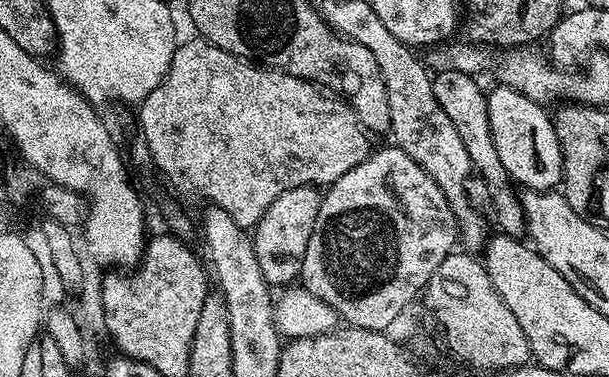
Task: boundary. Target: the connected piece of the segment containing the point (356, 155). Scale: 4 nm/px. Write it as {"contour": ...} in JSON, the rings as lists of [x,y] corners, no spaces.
{"contour":[[[201,36],[188,39],[183,46],[182,43],[175,45],[172,64],[168,64],[168,72],[164,72],[160,84],[149,95],[148,101],[150,103],[145,103],[144,109],[153,149],[163,159],[179,158],[188,169],[195,170],[206,181],[205,189],[213,195],[215,202],[239,220],[257,218],[258,214],[264,212],[264,208],[268,208],[268,204],[272,204],[272,200],[276,200],[276,196],[284,196],[297,190],[321,192],[328,184],[332,184],[332,180],[336,180],[336,176],[344,176],[344,172],[352,168],[360,168],[368,160],[372,160],[376,153],[374,142],[370,139],[365,124],[362,123],[363,115],[351,98],[344,97],[340,91],[325,82],[317,82],[308,76],[300,76],[296,72],[288,72],[275,66],[250,66]]]}

